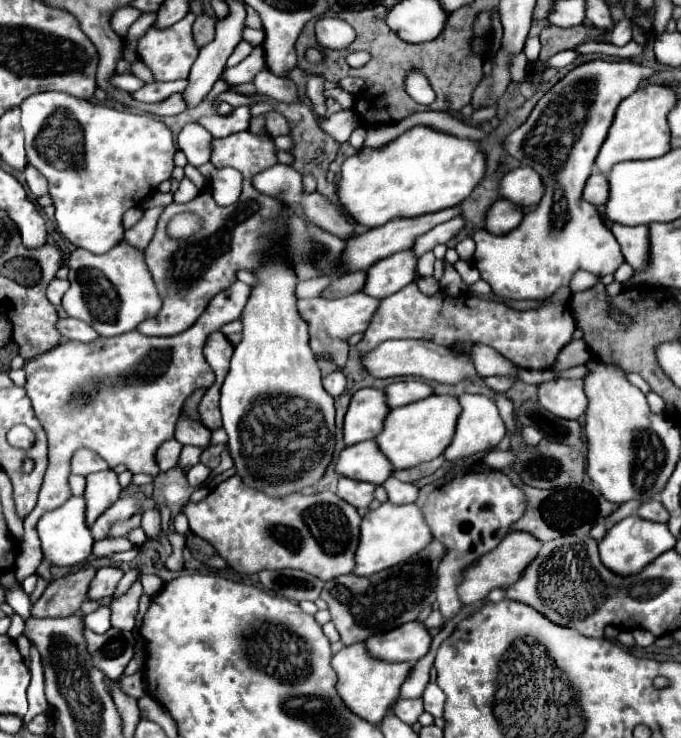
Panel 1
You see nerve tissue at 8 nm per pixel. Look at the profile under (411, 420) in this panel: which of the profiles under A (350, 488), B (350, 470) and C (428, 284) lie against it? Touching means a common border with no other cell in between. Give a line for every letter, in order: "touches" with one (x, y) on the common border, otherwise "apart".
A: apart
B: touches (384, 454)
C: apart

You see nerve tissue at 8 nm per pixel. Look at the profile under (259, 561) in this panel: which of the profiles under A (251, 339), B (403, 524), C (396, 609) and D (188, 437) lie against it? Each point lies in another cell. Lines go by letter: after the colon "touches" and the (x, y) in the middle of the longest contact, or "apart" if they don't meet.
A: touches (265, 492)
B: touches (358, 542)
C: touches (338, 576)
D: apart

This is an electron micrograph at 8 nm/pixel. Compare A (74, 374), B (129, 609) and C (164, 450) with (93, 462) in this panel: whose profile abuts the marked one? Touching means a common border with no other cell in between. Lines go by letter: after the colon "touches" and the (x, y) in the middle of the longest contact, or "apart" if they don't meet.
A: touches (93, 452)
B: apart
C: apart

